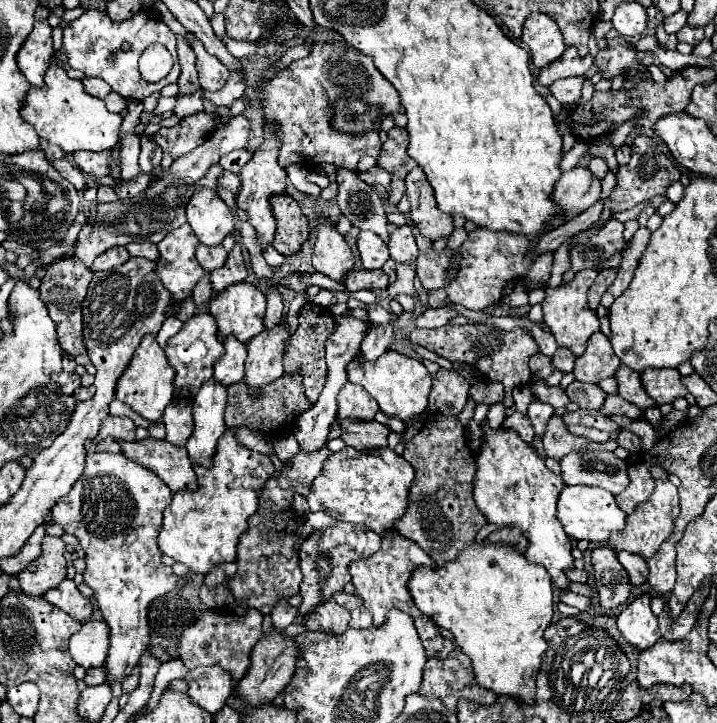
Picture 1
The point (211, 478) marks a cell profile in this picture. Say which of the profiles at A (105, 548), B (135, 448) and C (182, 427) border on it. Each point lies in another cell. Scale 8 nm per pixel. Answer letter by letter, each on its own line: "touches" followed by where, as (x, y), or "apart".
A: touches (161, 525)
B: touches (196, 482)
C: apart

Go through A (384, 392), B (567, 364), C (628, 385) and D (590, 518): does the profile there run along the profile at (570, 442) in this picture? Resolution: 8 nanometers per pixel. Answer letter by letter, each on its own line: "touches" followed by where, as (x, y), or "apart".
A: apart
B: apart
C: apart
D: apart

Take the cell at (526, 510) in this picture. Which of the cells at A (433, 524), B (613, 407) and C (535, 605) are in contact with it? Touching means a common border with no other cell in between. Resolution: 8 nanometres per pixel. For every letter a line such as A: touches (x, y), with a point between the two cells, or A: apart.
A: touches (473, 491)
B: apart
C: touches (539, 565)

